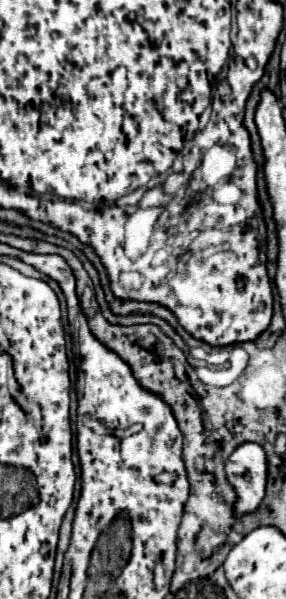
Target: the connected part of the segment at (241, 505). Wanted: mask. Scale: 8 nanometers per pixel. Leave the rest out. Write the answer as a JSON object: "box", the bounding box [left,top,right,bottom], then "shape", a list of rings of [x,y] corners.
{"box":[226,443,268,517],"shape":[[[242,443],[226,461],[226,477],[234,485],[236,517],[256,511],[266,493],[268,459],[258,443]]]}

